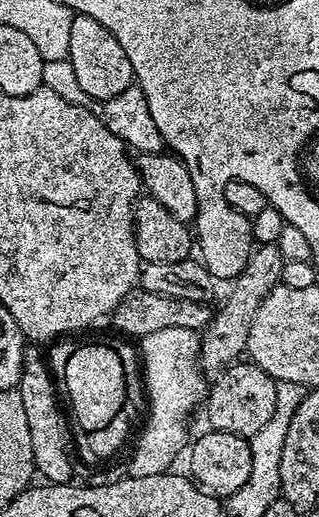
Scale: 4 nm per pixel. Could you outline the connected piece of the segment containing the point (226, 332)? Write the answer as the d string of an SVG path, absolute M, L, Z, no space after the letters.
M262 244L254 247L253 253L249 256L249 261L245 264L245 269L237 276L233 277L228 285L229 297L225 300L225 305L216 309L213 320L203 329L201 336L201 367L213 374L220 373L238 359L237 356L247 349L247 338L249 337L249 327L255 318L255 310L259 310L261 300L267 298L267 294L272 288L281 283L283 266L285 261L281 258L281 251L276 244Z

